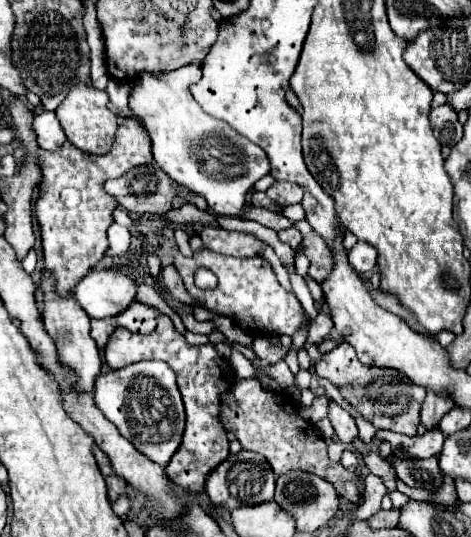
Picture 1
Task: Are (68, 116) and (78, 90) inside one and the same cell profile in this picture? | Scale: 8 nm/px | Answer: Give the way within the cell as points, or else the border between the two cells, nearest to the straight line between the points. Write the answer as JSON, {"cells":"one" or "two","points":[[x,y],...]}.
{"cells":"one","points":[[71,103]]}

